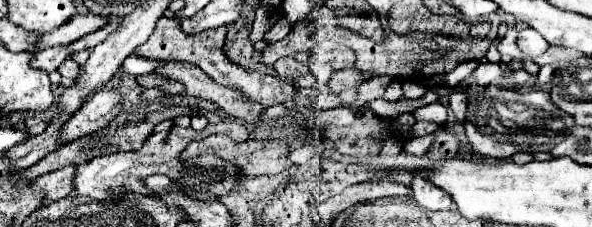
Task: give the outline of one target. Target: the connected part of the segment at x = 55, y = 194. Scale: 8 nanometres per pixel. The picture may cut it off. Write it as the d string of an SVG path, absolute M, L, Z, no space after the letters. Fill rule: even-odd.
M65 166L57 172L49 172L45 176L37 178L37 188L45 192L45 204L73 196L73 174L77 172L77 166Z

